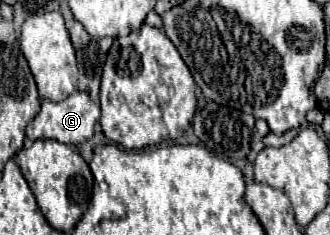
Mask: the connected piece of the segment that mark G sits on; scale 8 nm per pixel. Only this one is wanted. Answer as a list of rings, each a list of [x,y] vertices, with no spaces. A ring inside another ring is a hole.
[[[76,91],[74,95],[70,95],[68,99],[64,99],[60,103],[54,103],[50,99],[42,99],[42,107],[40,107],[38,115],[26,127],[26,137],[32,141],[54,139],[54,141],[60,141],[66,145],[78,145],[94,135],[94,125],[96,125],[98,117],[100,117],[100,107],[82,91]]]

